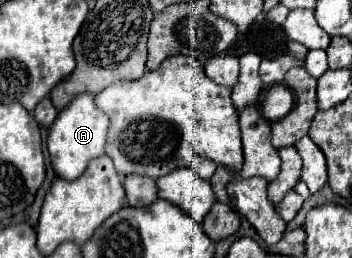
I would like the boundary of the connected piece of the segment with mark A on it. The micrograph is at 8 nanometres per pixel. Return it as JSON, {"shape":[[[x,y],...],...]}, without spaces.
{"shape":[[[89,93],[75,97],[63,111],[59,111],[57,121],[49,127],[47,149],[49,149],[51,165],[55,173],[65,181],[79,179],[89,167],[89,161],[105,155],[107,131],[109,131],[109,117],[105,117],[105,113],[101,113],[95,107],[93,97]]]}

